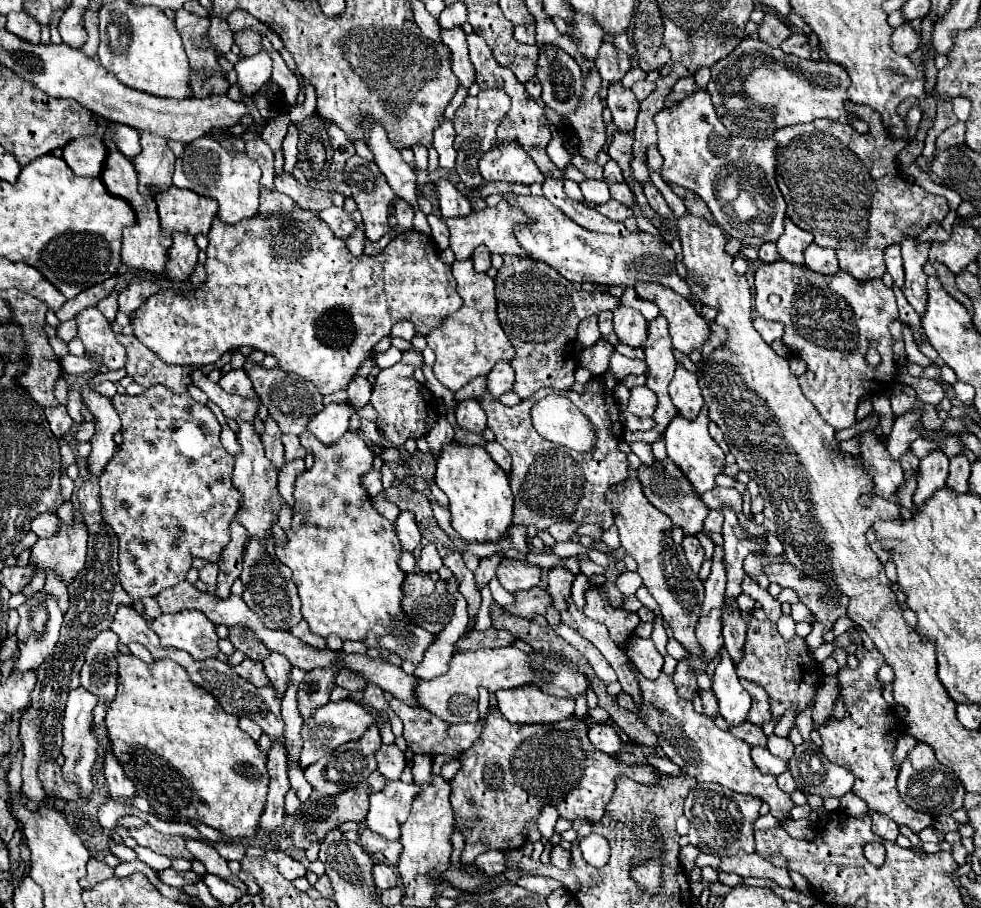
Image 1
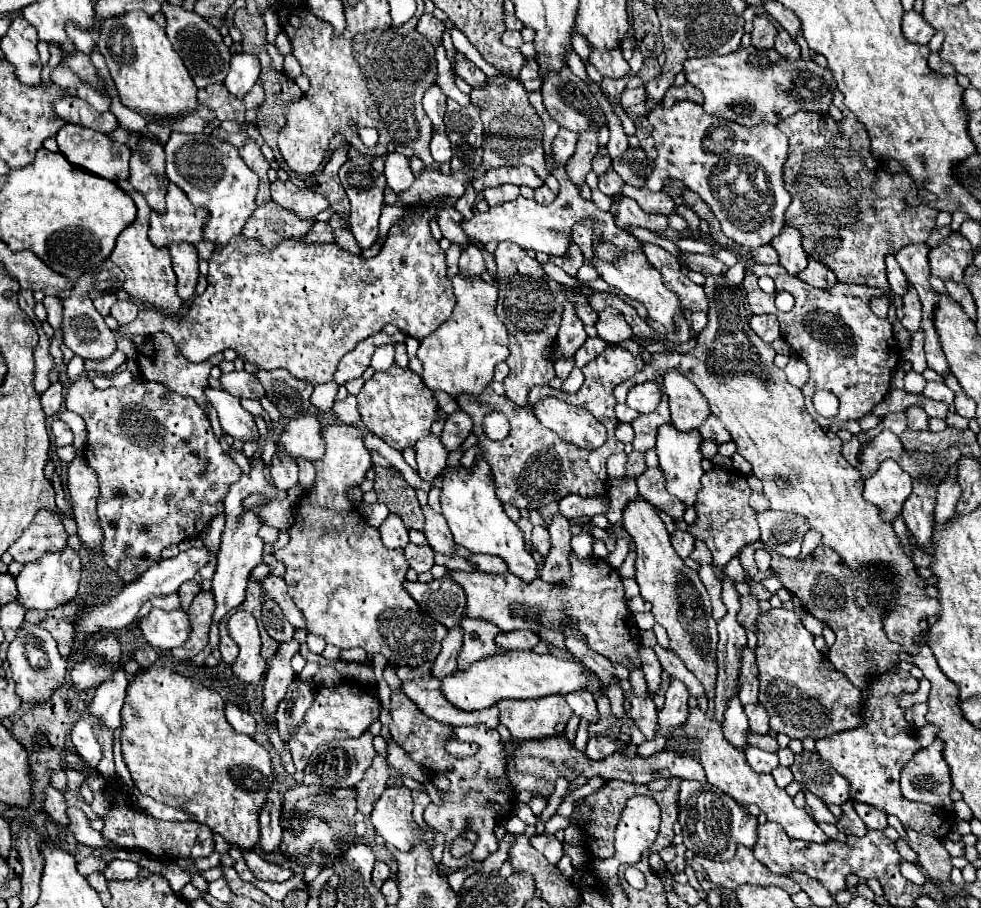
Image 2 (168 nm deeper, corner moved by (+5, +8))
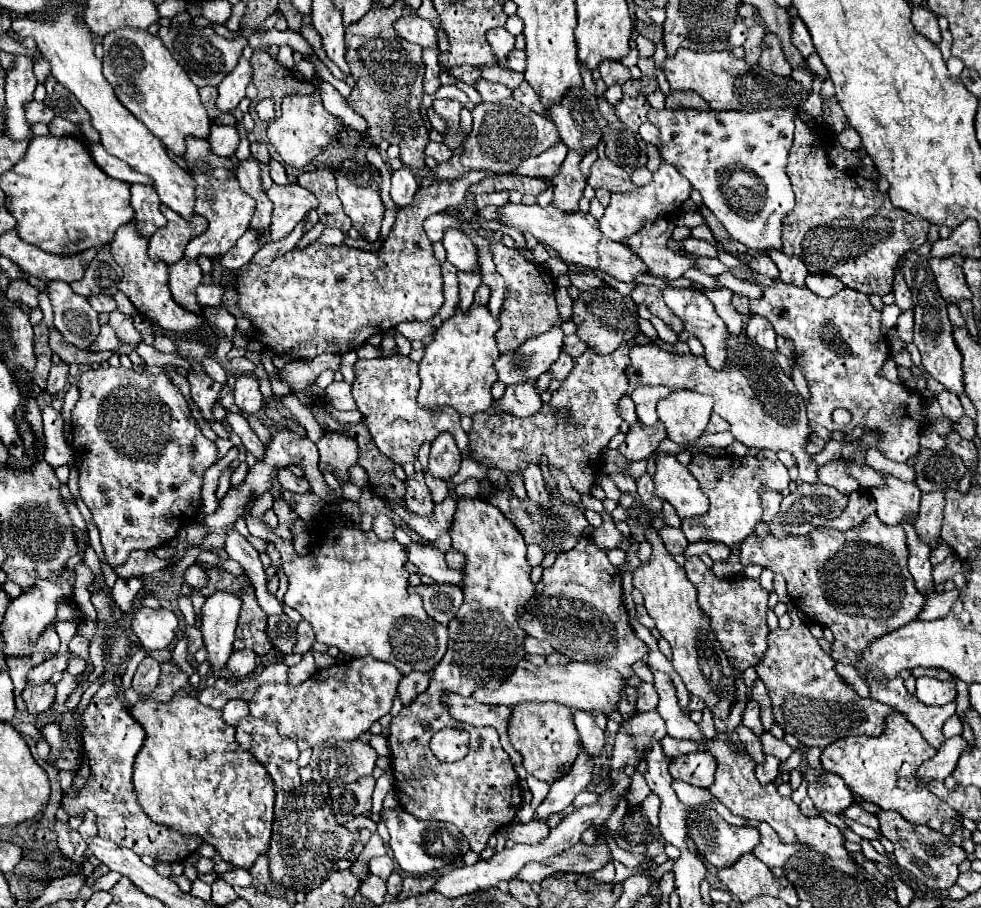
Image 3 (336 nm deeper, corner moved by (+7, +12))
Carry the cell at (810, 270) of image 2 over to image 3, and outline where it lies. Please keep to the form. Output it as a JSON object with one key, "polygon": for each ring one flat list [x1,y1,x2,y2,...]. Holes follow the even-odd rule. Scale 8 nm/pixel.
{"polygon":[[809,275,807,281,805,281,805,285,807,285,813,293,817,293,817,295,821,295,821,297,831,297,831,295,839,293,839,291,845,287,845,285,843,285,837,277,833,277,833,275]]}

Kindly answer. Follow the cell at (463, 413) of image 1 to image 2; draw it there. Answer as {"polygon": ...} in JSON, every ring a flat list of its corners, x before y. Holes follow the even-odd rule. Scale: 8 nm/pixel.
{"polygon":[[457,411,447,417,441,439,443,439,443,445,447,445,449,453,457,451,461,447,461,443,469,437,471,425,473,425,471,417,467,417,467,413,463,413,463,411]]}

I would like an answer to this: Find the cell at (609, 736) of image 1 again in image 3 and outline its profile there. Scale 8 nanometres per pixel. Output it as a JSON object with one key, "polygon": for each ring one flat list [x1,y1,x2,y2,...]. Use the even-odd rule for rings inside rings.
{"polygon":[[581,749,581,753,579,753,577,761,573,763,571,771,567,773,567,777,561,777,559,781,555,781,551,785,551,791,545,797,545,801,535,809,539,821,547,821,549,813,563,811,565,807,569,807,573,803,573,799,581,791,587,789,587,785,593,779,593,761,595,761,595,757,591,753,587,753,587,749]]}

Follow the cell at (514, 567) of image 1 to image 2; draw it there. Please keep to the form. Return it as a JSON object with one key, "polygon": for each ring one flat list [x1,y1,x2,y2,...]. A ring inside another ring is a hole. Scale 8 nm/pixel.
{"polygon":[[469,555,469,557,465,557,465,561,469,565,473,565,477,571,507,573,507,565,499,557,495,557,495,555]]}

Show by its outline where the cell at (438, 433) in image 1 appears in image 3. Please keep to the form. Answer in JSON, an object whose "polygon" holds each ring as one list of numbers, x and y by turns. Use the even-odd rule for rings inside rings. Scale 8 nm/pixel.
{"polygon":[[423,471,423,477,425,477,425,483,427,483,429,491,431,491,433,501,435,501,435,503,437,503,437,501,443,501,445,495,447,495,447,483,441,481,441,479,437,479,437,477,433,477,433,475,427,473,427,471]]}

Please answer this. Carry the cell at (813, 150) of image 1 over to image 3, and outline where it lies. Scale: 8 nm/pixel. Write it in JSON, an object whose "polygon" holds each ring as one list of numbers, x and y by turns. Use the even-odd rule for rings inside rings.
{"polygon":[[795,117,795,141,789,151,787,175,795,191,795,209,783,221,783,251,787,255,797,255,803,259,809,273,833,275,841,279,847,287,853,287,865,295,887,295,891,293,893,275,899,257,909,249,919,249,927,241,929,221,917,215,907,213,891,205,889,195,877,189,877,183,853,183,845,181,845,173,829,167,825,135,809,127,805,121]]}

